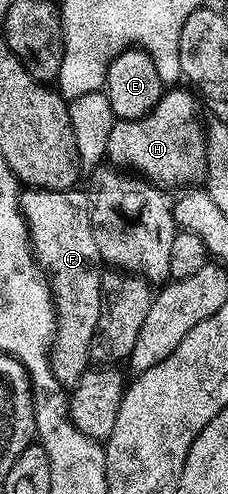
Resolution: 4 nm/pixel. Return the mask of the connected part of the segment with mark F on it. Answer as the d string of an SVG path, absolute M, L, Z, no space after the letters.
M83 189L20 191L20 210L32 239L32 253L46 279L56 310L56 335L49 353L54 380L74 388L90 369L90 340L98 324L102 259L90 224L88 196Z

